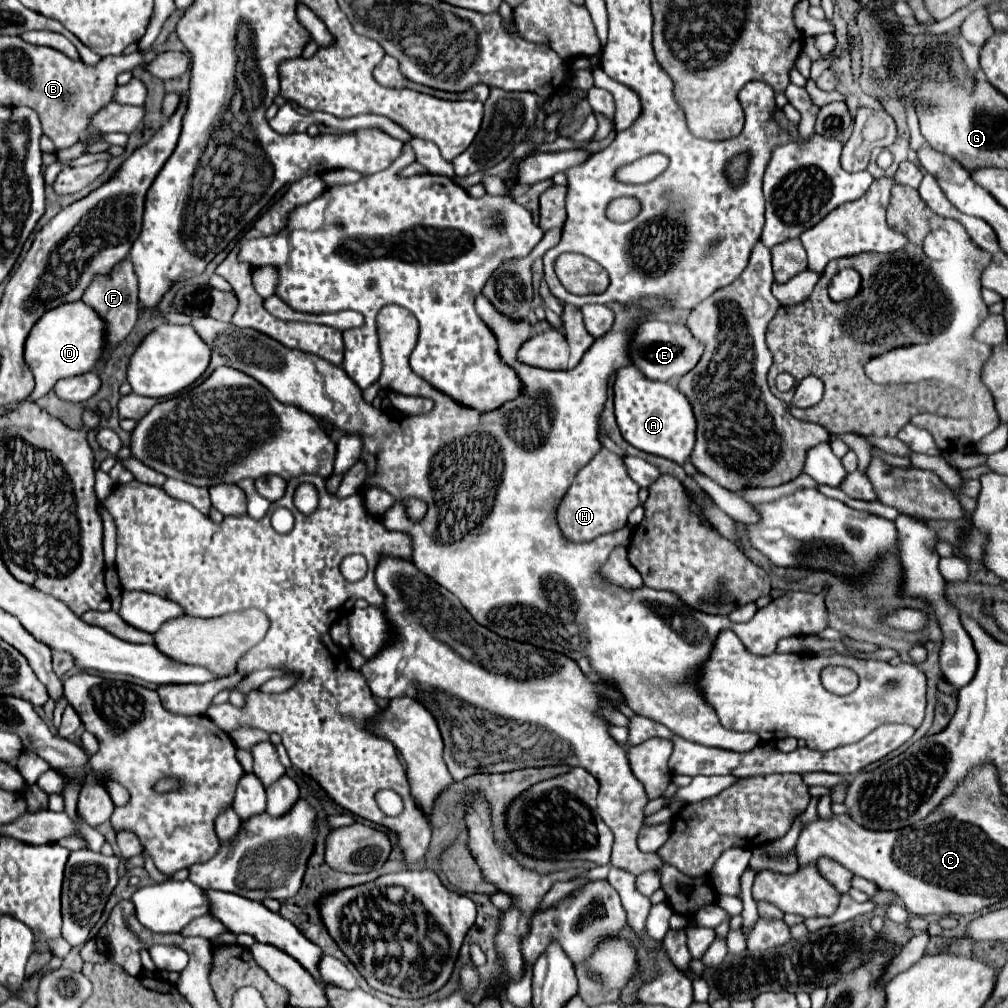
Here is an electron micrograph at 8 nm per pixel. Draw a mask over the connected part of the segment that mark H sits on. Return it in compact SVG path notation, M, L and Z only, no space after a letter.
M601 448L595 458L579 470L575 476L571 490L567 490L563 502L557 510L557 522L565 538L585 542L593 540L607 532L617 532L627 524L629 512L639 504L639 486L627 476L627 468L623 468L623 456Z

